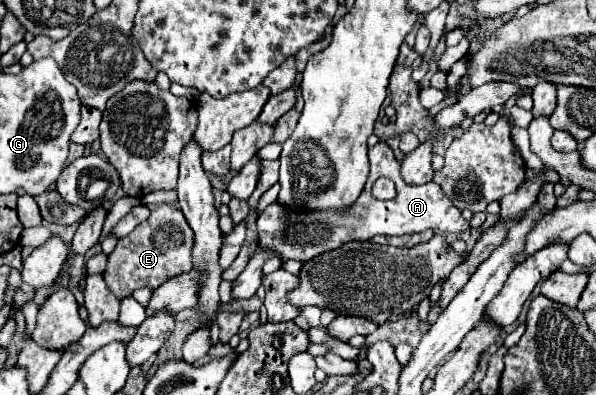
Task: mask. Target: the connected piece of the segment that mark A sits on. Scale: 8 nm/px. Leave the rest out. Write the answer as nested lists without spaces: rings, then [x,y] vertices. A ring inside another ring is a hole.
[[[379,142],[377,146],[369,148],[369,162],[371,162],[371,172],[367,178],[367,184],[353,204],[349,212],[323,212],[323,214],[295,214],[273,202],[271,206],[265,208],[265,212],[257,218],[257,232],[259,232],[259,242],[261,246],[273,248],[277,254],[283,256],[283,260],[311,260],[319,256],[321,252],[335,250],[341,244],[347,244],[351,240],[373,240],[377,234],[387,234],[387,236],[403,236],[403,234],[413,234],[421,230],[435,230],[435,232],[453,232],[461,234],[463,230],[469,228],[469,222],[463,218],[461,210],[453,206],[453,202],[445,196],[441,186],[435,182],[421,184],[421,186],[409,186],[401,178],[401,162],[395,158],[393,148],[387,142]],[[379,176],[387,176],[395,182],[397,186],[397,196],[393,200],[375,200],[371,196],[371,186]]]

